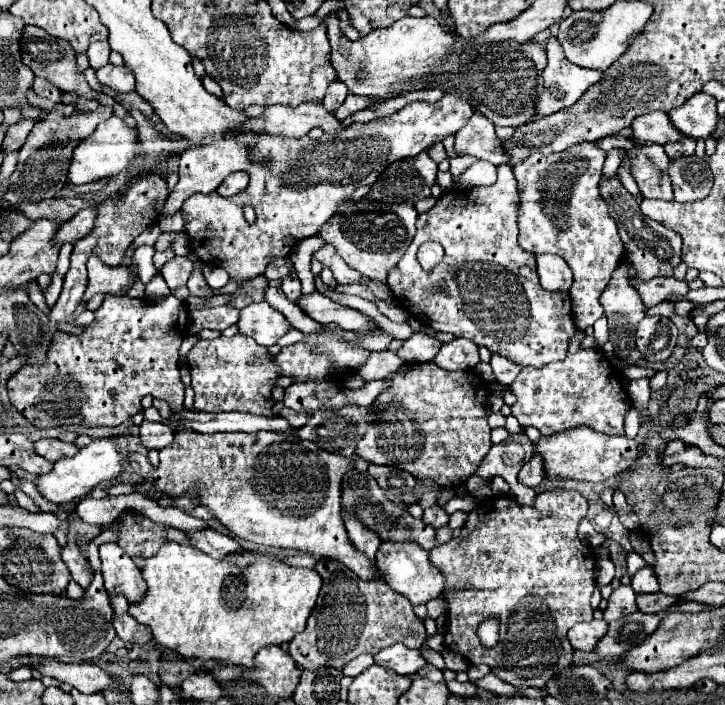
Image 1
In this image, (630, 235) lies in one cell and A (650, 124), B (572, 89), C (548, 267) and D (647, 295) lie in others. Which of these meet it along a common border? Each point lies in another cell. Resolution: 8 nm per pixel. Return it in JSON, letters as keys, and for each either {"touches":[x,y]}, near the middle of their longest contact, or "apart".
{"A":"apart","B":"apart","C":"apart","D":{"touches":[653,276]}}

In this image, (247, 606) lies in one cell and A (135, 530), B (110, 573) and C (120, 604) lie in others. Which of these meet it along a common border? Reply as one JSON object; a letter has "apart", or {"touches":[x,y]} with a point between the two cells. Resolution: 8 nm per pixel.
{"A":{"touches":[152,554]},"B":{"touches":[144,590]},"C":{"touches":[139,622]}}

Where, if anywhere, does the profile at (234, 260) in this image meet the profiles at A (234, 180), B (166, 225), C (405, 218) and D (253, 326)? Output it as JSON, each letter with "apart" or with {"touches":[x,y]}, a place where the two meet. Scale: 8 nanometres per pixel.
{"A":{"touches":[225,178]},"B":{"touches":[175,213]},"C":{"touches":[331,217]},"D":"apart"}

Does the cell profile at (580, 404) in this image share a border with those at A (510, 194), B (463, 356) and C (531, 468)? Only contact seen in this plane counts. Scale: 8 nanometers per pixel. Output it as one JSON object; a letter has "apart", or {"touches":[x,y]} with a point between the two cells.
{"A":{"touches":[553,361]},"B":"apart","C":"apart"}

